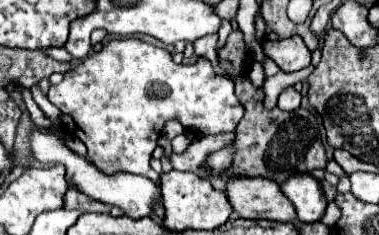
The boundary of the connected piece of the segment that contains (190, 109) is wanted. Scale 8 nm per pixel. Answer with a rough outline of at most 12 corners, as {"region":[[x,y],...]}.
{"region":[[112,40],[50,86],[102,172],[160,184],[168,118],[234,132],[244,106],[208,58]]}

